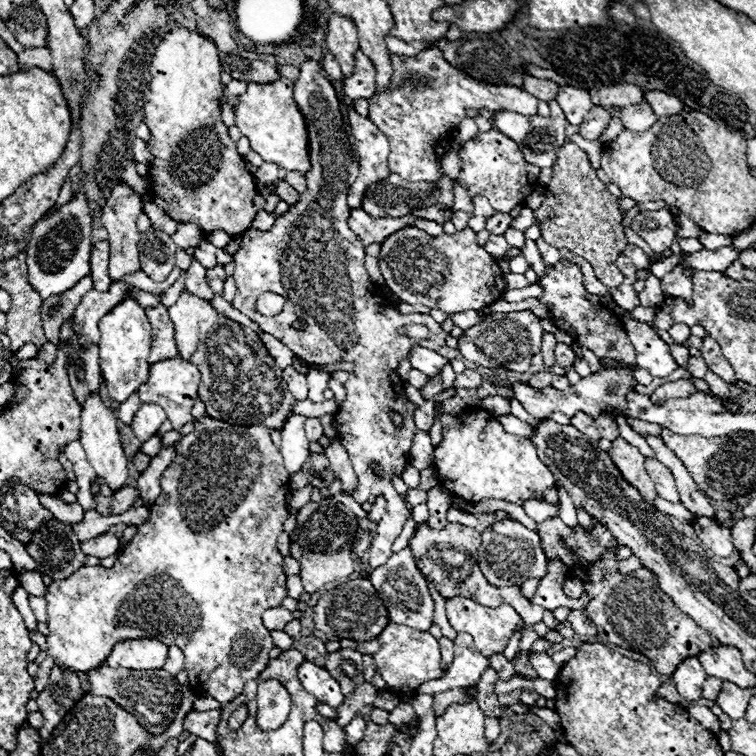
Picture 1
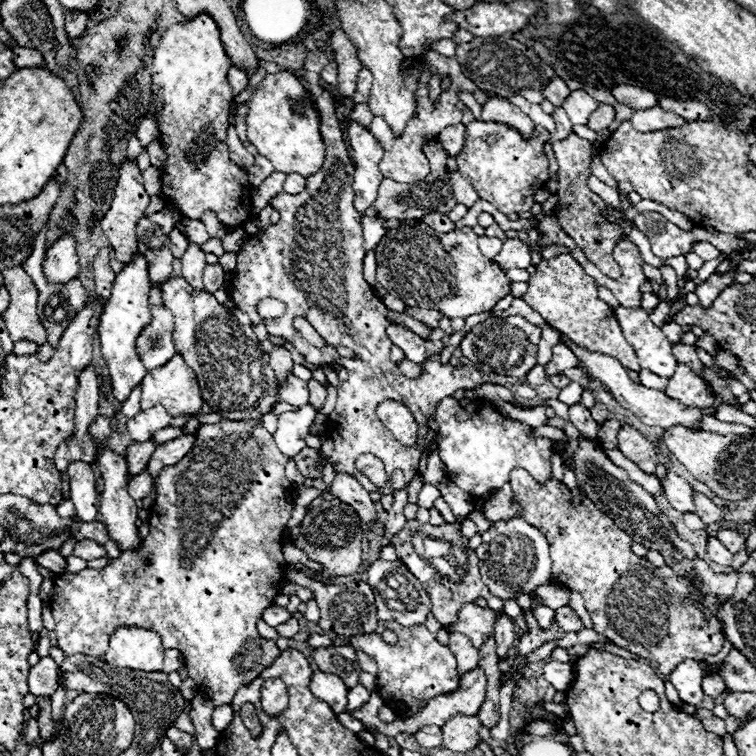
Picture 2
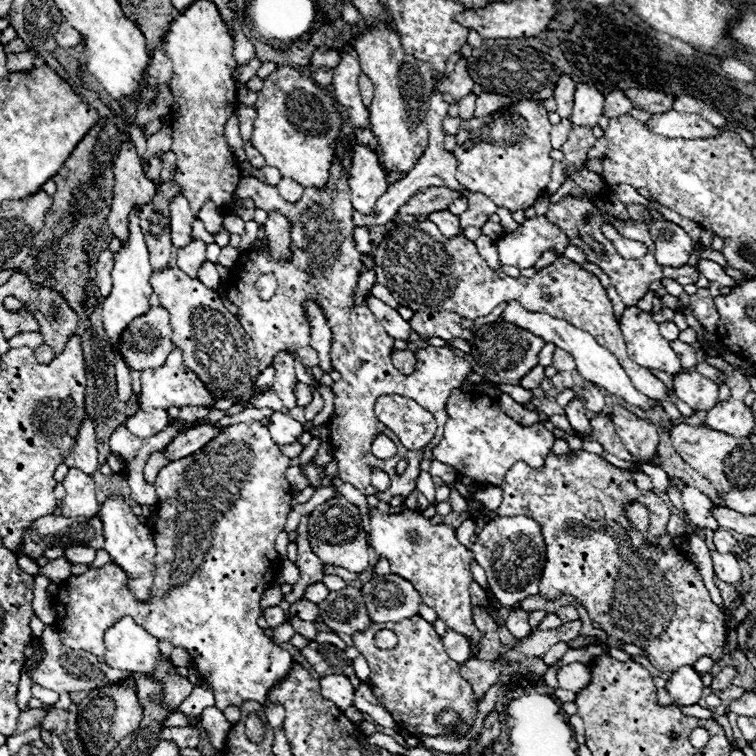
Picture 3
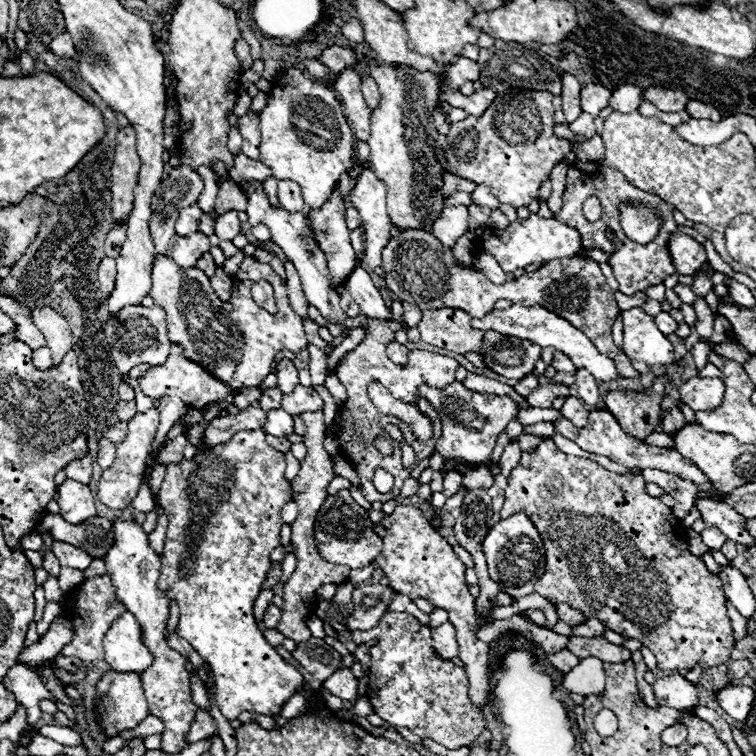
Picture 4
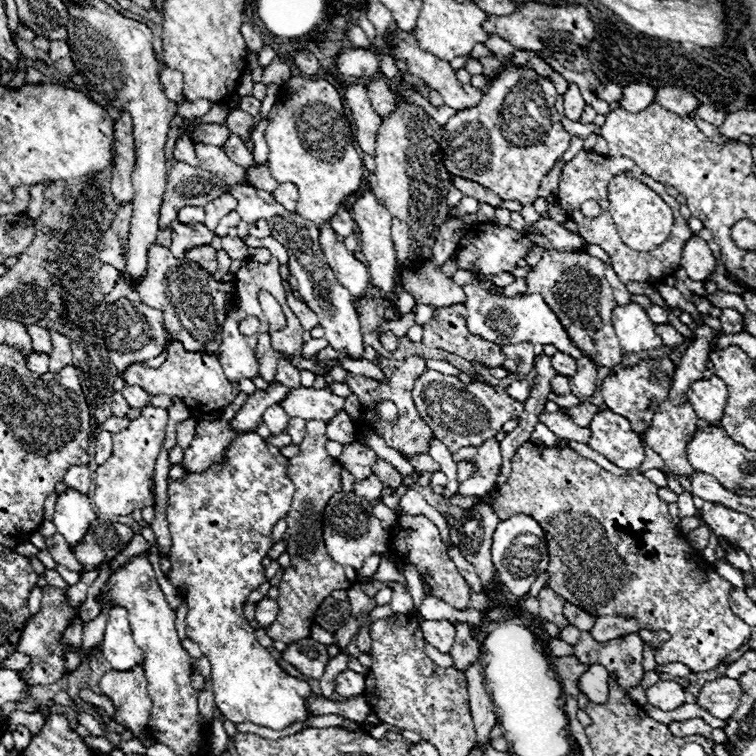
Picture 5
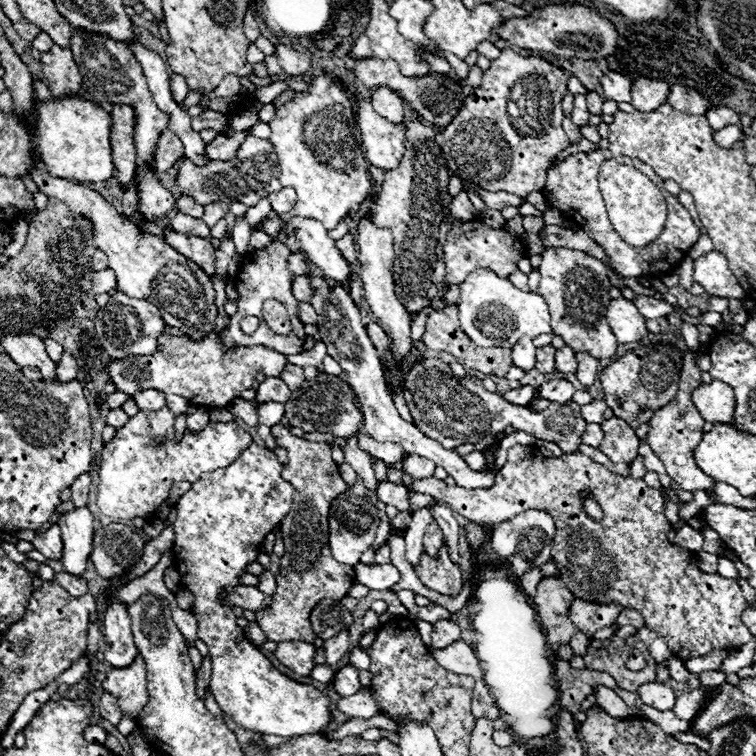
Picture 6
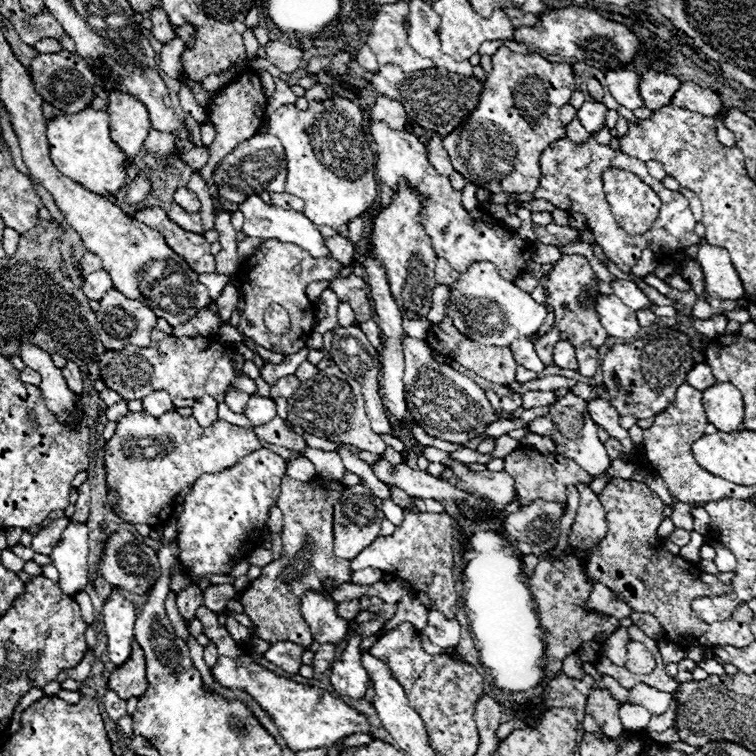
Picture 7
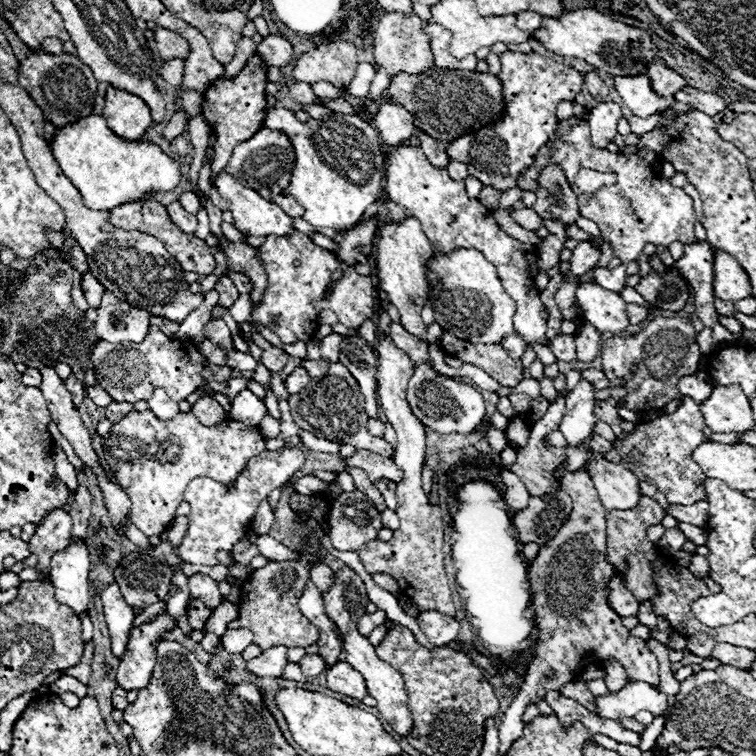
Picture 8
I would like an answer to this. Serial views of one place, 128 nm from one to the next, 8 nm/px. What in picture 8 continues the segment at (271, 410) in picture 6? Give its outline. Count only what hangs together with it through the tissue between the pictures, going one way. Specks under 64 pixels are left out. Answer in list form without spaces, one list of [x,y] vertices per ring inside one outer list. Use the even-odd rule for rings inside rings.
[[[244,388],[232,400],[230,416],[232,416],[232,420],[238,420],[242,424],[258,426],[262,422],[262,418],[268,416],[268,410],[266,410],[266,404],[258,396],[254,396],[250,390]]]

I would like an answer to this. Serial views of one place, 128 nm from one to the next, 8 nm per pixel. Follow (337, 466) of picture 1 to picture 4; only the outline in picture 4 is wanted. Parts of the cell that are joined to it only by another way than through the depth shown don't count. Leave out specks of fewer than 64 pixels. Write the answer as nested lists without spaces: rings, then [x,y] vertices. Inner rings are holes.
[[[396,506],[394,514],[386,516],[378,524],[374,524],[374,532],[382,540],[382,550],[376,556],[376,564],[384,570],[390,584],[404,596],[416,600],[424,598],[434,608],[442,608],[448,612],[448,620],[458,632],[458,658],[464,660],[468,682],[470,682],[470,698],[476,706],[484,708],[488,700],[488,650],[490,646],[478,640],[478,622],[474,610],[474,598],[466,586],[466,566],[458,560],[452,544],[440,536],[428,518],[414,506]]]

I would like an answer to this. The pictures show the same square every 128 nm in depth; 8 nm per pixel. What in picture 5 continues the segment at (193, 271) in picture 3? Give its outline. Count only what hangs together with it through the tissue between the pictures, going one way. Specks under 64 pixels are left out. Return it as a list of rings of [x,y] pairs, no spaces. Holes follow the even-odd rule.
[[[172,224],[172,246],[170,246],[170,252],[178,258],[178,260],[184,260],[186,258],[186,252],[196,248],[196,246],[206,246],[210,244],[214,238],[214,232],[210,232],[204,224],[192,224],[192,226],[186,226],[186,224]]]

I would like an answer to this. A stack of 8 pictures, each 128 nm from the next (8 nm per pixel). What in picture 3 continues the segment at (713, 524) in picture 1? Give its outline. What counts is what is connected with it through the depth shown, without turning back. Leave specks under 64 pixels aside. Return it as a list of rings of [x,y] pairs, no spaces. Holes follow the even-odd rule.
[[[714,550],[712,554],[712,564],[714,564],[714,572],[728,584],[736,584],[738,580],[742,580],[742,572],[738,566],[738,558],[734,554],[722,554],[718,550]]]

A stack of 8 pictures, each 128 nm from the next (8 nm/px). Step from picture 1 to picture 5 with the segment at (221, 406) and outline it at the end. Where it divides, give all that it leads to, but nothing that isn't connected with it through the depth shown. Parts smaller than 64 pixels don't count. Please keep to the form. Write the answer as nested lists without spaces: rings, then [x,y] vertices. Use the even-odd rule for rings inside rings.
[[[154,244],[148,252],[148,272],[136,286],[136,292],[144,304],[162,310],[166,332],[172,340],[182,342],[188,352],[220,354],[222,326],[226,320],[224,302],[234,294],[232,282],[216,282],[212,274],[204,272],[196,262],[176,260],[168,248]]]

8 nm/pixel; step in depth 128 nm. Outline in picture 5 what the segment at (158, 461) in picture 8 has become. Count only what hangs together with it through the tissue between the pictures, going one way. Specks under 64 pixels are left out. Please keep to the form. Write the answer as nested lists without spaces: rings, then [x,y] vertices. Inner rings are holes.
[[[146,406],[138,418],[130,420],[130,426],[124,432],[114,434],[112,458],[108,458],[106,464],[98,466],[94,476],[96,490],[92,500],[98,512],[128,516],[134,510],[142,510],[144,506],[154,504],[150,494],[150,478],[154,476],[154,464],[164,440],[166,422],[168,422],[166,410]],[[202,420],[196,426],[196,436],[188,450],[184,450],[184,464],[192,472],[202,472],[210,464],[216,464],[224,458],[224,448],[230,444],[230,440],[236,438],[236,432],[232,432],[226,424],[226,420],[208,422]]]

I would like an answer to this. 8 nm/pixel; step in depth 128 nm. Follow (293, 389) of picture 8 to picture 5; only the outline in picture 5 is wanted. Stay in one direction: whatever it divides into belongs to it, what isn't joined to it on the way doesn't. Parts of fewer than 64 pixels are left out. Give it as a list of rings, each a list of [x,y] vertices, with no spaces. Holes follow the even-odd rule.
[[[272,384],[268,390],[256,390],[252,396],[248,396],[242,410],[228,422],[234,432],[252,432],[262,422],[262,414],[268,406],[280,404],[284,396],[288,394],[288,388],[280,388],[280,384]]]

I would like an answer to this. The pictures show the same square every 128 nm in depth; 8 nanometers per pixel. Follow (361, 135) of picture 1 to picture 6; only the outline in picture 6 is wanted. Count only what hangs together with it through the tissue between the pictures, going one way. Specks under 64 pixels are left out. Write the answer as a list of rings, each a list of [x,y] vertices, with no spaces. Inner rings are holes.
[[[364,216],[358,222],[358,260],[362,264],[360,270],[360,278],[364,282],[364,292],[366,292],[366,300],[370,304],[372,314],[378,318],[378,322],[382,322],[382,328],[388,332],[388,336],[392,336],[392,368],[398,366],[398,360],[410,350],[412,338],[410,338],[410,312],[402,306],[402,302],[398,300],[396,292],[394,292],[394,274],[392,274],[392,266],[394,266],[394,250],[392,250],[392,232],[388,232],[390,228],[378,228],[370,216]]]

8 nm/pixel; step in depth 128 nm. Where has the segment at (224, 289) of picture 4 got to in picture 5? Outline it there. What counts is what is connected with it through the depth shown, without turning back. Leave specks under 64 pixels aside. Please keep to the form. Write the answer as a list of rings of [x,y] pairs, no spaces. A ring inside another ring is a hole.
[[[218,250],[218,252],[216,252],[216,262],[218,262],[218,270],[216,270],[212,276],[214,276],[218,282],[222,282],[222,276],[228,272],[232,260],[230,260],[230,256],[228,256],[224,250]]]

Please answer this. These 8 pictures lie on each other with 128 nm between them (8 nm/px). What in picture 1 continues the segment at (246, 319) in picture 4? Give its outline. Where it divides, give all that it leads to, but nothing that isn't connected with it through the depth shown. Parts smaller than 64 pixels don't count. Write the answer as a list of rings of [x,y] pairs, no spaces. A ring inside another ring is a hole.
[[[306,60],[302,64],[300,76],[294,82],[294,100],[308,126],[308,150],[312,160],[312,166],[306,172],[308,192],[302,192],[300,200],[290,206],[290,210],[282,214],[270,230],[250,229],[242,234],[242,250],[238,250],[234,258],[234,278],[238,292],[230,304],[256,322],[264,332],[284,342],[300,360],[308,364],[356,364],[356,371],[354,368],[344,383],[346,400],[336,412],[336,438],[342,440],[358,478],[358,486],[352,492],[352,498],[358,504],[376,494],[386,498],[386,516],[380,520],[370,542],[366,570],[366,574],[370,574],[376,566],[384,564],[388,556],[392,556],[392,542],[400,536],[408,518],[408,508],[394,490],[390,474],[402,474],[406,466],[404,460],[412,448],[412,438],[418,430],[412,418],[416,406],[406,398],[404,390],[398,390],[398,374],[392,372],[392,368],[396,368],[400,360],[408,358],[408,352],[414,346],[440,348],[446,334],[430,314],[404,316],[396,308],[388,310],[382,294],[372,294],[376,284],[370,280],[364,268],[364,244],[346,222],[350,214],[346,194],[358,178],[358,156],[348,142],[348,132],[344,132],[346,124],[340,114],[336,90],[324,76],[320,62]],[[264,292],[276,292],[284,296],[284,318],[262,316],[256,310],[256,300]],[[298,320],[306,322],[304,330],[294,328],[294,322]],[[412,322],[426,324],[430,328],[430,338],[412,340],[398,334],[400,326]],[[466,370],[464,374],[458,374],[456,376],[456,382],[454,382],[454,388],[458,386],[464,386],[464,388],[478,388],[482,382],[482,376],[474,370]],[[440,376],[430,378],[430,380],[428,380],[428,384],[426,384],[420,392],[422,392],[422,396],[424,396],[424,398],[434,398],[436,394],[440,394],[440,392],[442,392],[442,380],[440,380]],[[392,410],[404,418],[402,428],[394,426]],[[372,462],[380,466],[382,478],[372,472]]]

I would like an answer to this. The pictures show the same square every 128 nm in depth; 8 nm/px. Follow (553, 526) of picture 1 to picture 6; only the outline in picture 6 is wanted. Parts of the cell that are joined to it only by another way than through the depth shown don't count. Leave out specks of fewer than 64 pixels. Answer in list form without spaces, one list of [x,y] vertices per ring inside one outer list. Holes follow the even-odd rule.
[[[516,444],[508,450],[508,460],[496,476],[496,484],[492,488],[464,490],[460,486],[448,486],[438,478],[414,480],[412,488],[416,492],[438,498],[448,504],[452,510],[462,514],[468,520],[478,520],[484,524],[498,524],[524,510],[542,510],[554,518],[556,532],[552,542],[552,558],[558,568],[562,584],[574,594],[574,598],[596,602],[596,604],[618,604],[624,608],[634,608],[642,614],[646,628],[662,634],[668,644],[672,656],[680,660],[700,658],[714,650],[738,650],[746,642],[752,640],[750,630],[740,620],[740,612],[748,606],[740,586],[736,580],[722,578],[718,574],[706,574],[694,564],[694,556],[690,550],[668,542],[670,520],[664,516],[664,498],[656,488],[646,486],[642,478],[624,478],[612,474],[606,466],[590,460],[584,454],[562,454],[558,458],[542,456],[536,446]],[[580,492],[588,492],[582,496]],[[592,498],[600,504],[602,520],[592,520],[584,512],[584,500]]]

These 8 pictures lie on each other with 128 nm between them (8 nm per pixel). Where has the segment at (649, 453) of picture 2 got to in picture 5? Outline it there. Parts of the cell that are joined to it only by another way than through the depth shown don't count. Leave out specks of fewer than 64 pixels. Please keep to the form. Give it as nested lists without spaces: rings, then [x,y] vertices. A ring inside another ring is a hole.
[[[656,358],[656,360],[644,360],[636,368],[620,368],[616,374],[608,376],[602,382],[602,398],[604,406],[620,416],[624,416],[632,430],[638,434],[644,434],[654,418],[654,410],[668,398],[668,392],[672,388],[672,376],[674,376],[674,364],[668,358]]]

